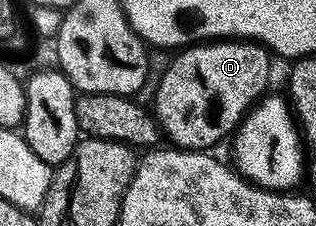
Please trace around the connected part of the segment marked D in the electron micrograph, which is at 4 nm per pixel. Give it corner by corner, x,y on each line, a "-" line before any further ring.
216,40
216,41
202,41
195,42
187,47
180,49
173,57
168,66
161,82
159,82
159,88
157,88
155,101
153,103
153,115
162,132
162,135
170,145
178,148
181,151
208,151
212,149
211,146
215,145
219,140
228,137
229,133
232,133
238,124
241,123
242,117
245,113
266,95
267,89
265,88
269,84
269,75
273,72
273,63
275,63
274,57
271,55
268,48
264,44
257,44
254,40

